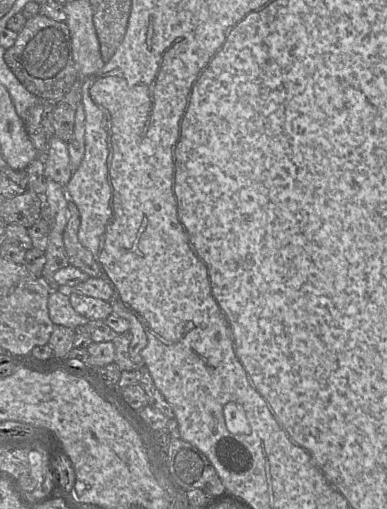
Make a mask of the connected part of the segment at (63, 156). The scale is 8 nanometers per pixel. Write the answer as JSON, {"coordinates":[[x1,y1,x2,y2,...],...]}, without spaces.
{"coordinates":[[56,136,51,137,43,159,46,179,66,187,73,175,68,144]]}

